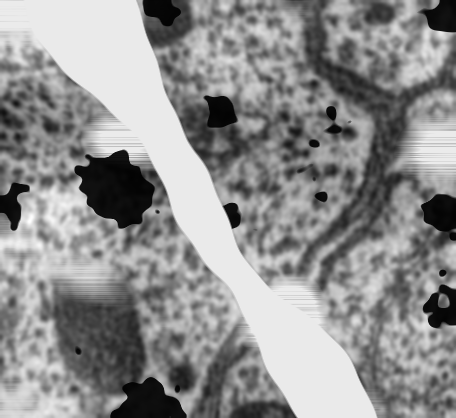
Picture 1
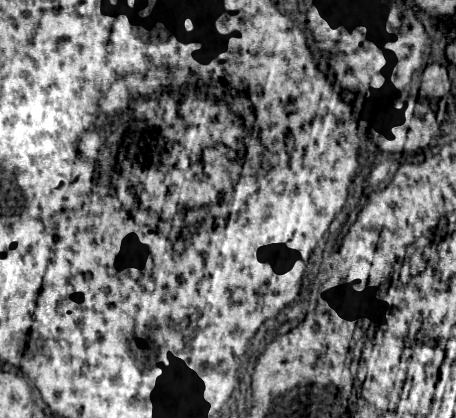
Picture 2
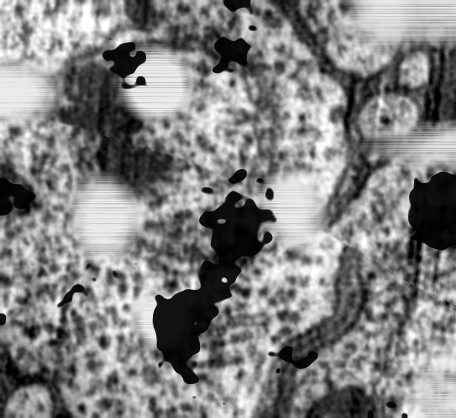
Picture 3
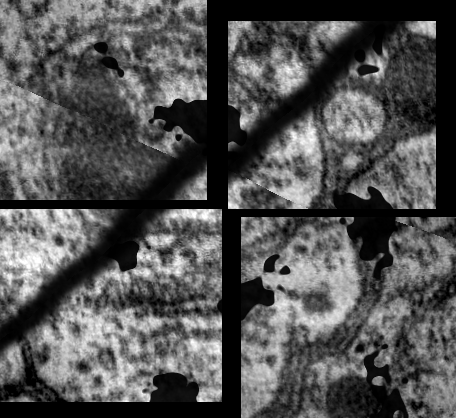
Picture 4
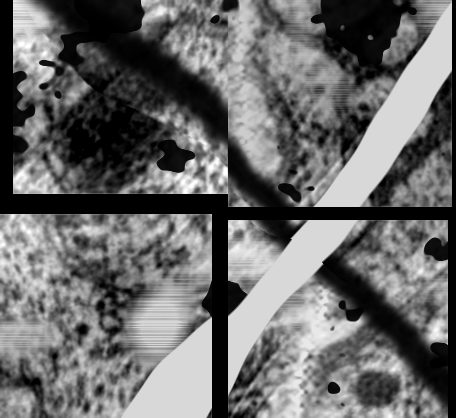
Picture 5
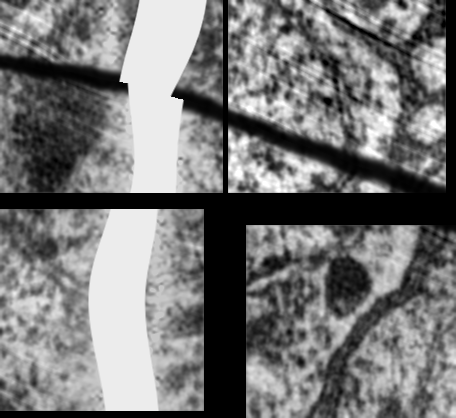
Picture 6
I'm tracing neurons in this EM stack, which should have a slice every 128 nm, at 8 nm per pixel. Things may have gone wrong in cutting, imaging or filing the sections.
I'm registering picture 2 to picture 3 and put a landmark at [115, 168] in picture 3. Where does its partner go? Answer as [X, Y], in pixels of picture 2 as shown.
[95, 159]

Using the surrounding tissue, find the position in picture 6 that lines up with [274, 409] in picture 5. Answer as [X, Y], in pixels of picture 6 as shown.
[290, 365]

